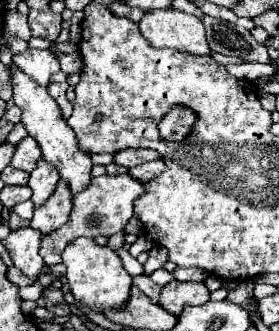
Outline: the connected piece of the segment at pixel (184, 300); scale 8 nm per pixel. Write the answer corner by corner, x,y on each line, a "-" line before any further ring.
171,281
161,289
161,299
159,305
167,309
173,315
181,315
185,307
189,305
203,305
209,301
211,291
205,287
205,283
181,283
181,281

